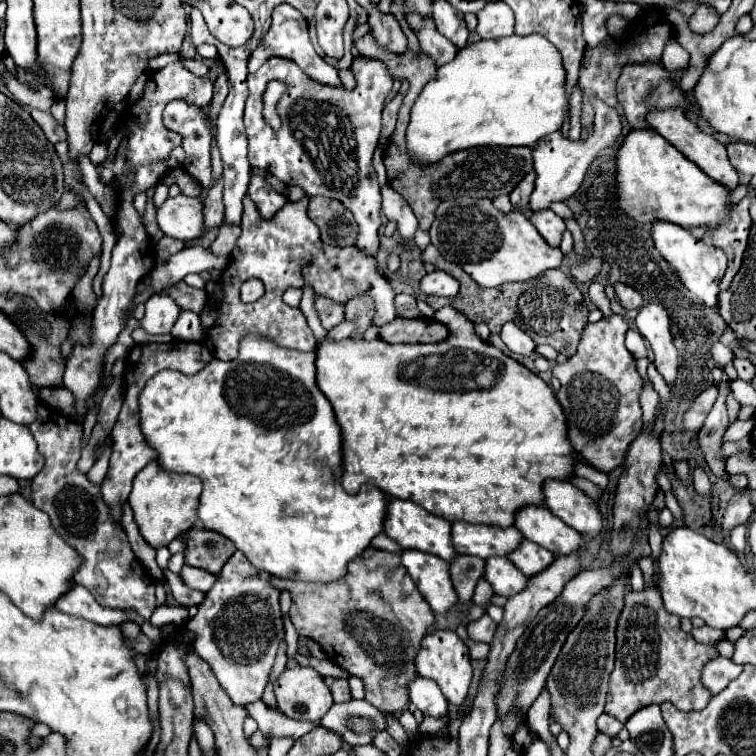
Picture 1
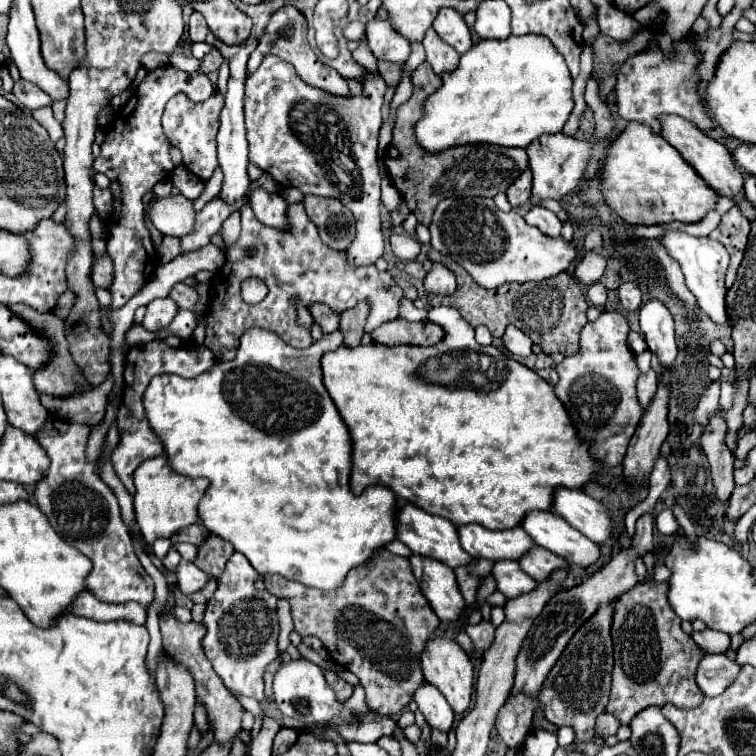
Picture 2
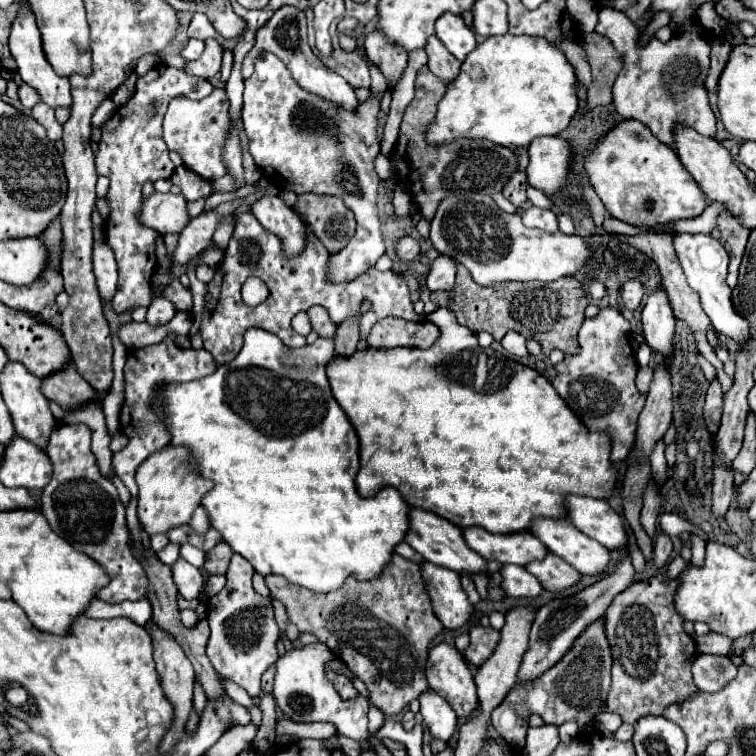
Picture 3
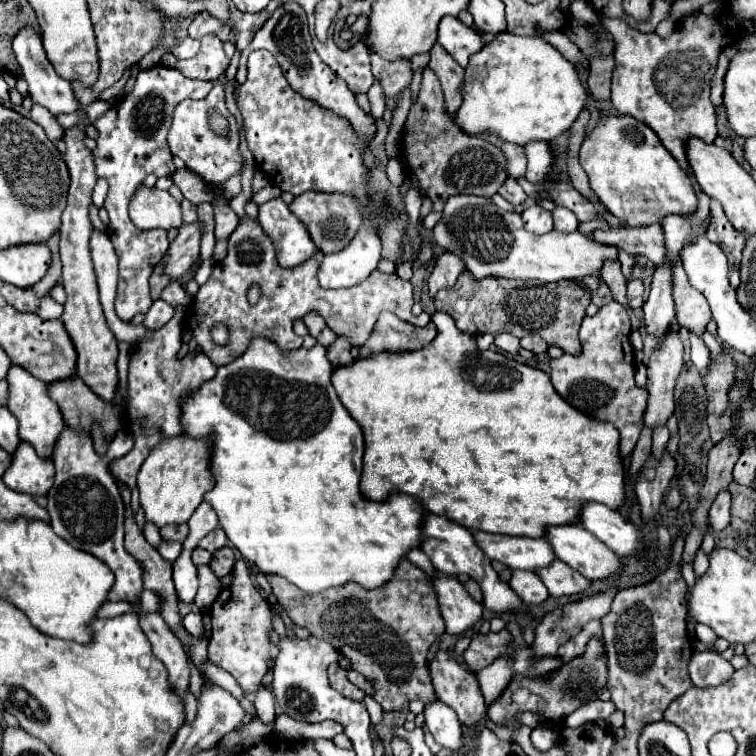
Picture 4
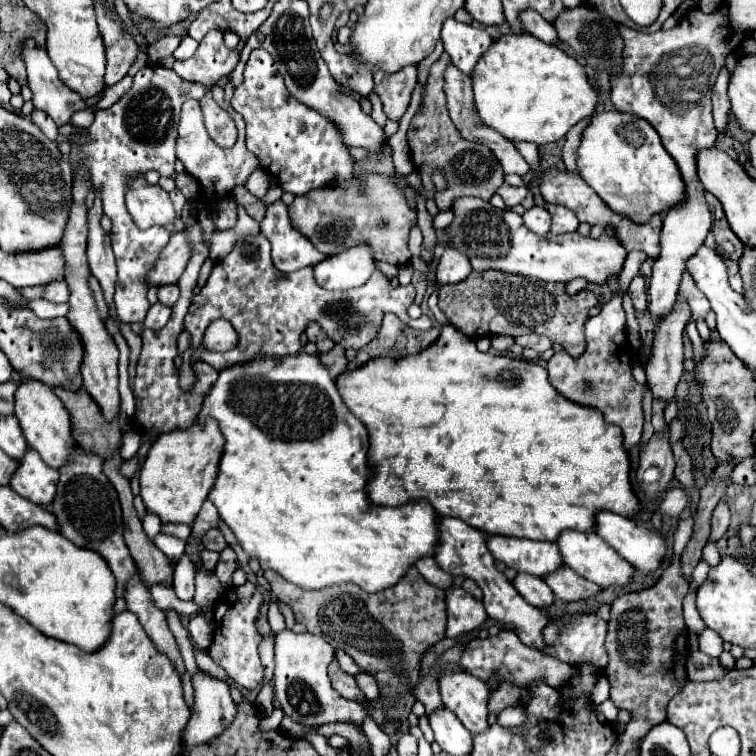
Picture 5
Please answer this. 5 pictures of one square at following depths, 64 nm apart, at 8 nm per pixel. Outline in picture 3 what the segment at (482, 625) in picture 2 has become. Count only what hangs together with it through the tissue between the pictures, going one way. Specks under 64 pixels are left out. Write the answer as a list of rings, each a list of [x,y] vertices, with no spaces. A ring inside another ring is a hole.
[[[472,626],[468,634],[470,634],[470,646],[466,648],[464,658],[470,664],[480,666],[498,644],[498,640],[500,640],[498,630],[494,630],[492,626]]]

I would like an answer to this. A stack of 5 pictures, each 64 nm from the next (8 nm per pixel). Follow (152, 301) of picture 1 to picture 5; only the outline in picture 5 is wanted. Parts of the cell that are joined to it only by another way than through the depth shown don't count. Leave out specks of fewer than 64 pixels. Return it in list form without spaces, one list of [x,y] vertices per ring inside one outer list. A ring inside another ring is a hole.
[[[156,302],[154,306],[150,306],[150,310],[148,310],[148,314],[146,314],[144,322],[142,322],[142,328],[160,330],[170,320],[170,314],[172,314],[172,308],[164,306],[162,302]]]

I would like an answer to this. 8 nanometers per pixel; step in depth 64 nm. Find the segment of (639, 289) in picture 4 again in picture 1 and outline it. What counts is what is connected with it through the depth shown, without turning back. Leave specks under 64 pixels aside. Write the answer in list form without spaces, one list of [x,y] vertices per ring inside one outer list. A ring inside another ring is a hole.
[[[616,284],[614,286],[616,290],[616,296],[620,300],[620,304],[626,308],[626,310],[638,310],[642,306],[642,296],[634,290],[634,288],[628,288],[624,284]]]

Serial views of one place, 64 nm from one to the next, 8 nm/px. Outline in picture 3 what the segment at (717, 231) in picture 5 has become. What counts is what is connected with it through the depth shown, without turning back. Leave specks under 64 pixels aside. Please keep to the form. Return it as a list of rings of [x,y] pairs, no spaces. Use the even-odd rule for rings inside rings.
[[[728,214],[718,216],[716,228],[720,230],[720,242],[726,246],[728,254],[730,254],[730,268],[728,268],[728,280],[726,282],[730,288],[734,288],[736,280],[738,280],[738,266],[740,266],[750,230],[744,228],[736,216],[728,216]]]

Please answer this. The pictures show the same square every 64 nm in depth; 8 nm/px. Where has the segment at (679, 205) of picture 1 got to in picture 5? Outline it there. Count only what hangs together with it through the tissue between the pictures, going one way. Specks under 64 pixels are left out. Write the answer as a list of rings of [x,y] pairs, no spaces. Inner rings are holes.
[[[616,110],[596,114],[582,134],[576,162],[584,182],[612,208],[612,212],[636,224],[644,224],[656,214],[666,214],[686,200],[684,180],[676,162],[662,148],[658,132],[638,116]]]

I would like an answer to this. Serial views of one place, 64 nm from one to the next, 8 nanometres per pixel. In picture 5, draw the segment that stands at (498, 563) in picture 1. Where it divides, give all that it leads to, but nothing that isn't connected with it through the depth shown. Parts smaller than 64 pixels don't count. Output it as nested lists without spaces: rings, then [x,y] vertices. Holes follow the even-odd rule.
[[[518,572],[512,584],[520,592],[520,596],[536,608],[546,608],[554,602],[552,590],[548,588],[548,584],[544,584],[542,578],[536,578],[536,576],[526,574],[526,572]]]

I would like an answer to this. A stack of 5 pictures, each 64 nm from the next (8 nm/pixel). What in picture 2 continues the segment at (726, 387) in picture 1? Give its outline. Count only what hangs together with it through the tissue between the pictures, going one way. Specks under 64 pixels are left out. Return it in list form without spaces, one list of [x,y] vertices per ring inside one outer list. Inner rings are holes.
[[[722,408],[710,418],[708,426],[704,428],[700,436],[700,448],[706,454],[710,462],[710,476],[716,486],[716,496],[718,500],[726,502],[728,496],[734,490],[734,478],[732,478],[732,452],[728,450],[726,442],[726,420],[722,418]]]

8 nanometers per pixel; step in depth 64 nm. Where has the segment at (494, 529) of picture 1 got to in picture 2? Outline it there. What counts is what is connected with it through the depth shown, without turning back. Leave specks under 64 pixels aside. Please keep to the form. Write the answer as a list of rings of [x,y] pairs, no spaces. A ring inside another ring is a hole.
[[[466,524],[458,528],[460,546],[474,558],[488,560],[516,560],[532,548],[532,538],[520,528],[488,530],[480,524]]]

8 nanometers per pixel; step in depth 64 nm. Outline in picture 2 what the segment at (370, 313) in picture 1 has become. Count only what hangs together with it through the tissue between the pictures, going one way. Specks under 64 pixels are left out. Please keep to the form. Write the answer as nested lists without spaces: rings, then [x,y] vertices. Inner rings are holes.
[[[358,302],[354,308],[342,312],[340,328],[344,328],[344,344],[348,344],[348,346],[360,344],[368,314],[370,314],[370,306],[366,302]]]

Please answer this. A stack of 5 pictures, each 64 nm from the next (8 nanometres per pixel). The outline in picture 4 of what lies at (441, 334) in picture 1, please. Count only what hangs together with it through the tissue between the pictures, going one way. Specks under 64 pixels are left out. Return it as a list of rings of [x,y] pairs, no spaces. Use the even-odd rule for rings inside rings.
[[[382,312],[370,338],[360,348],[360,358],[376,352],[402,352],[402,350],[422,350],[436,338],[436,326],[412,326],[392,312]]]

